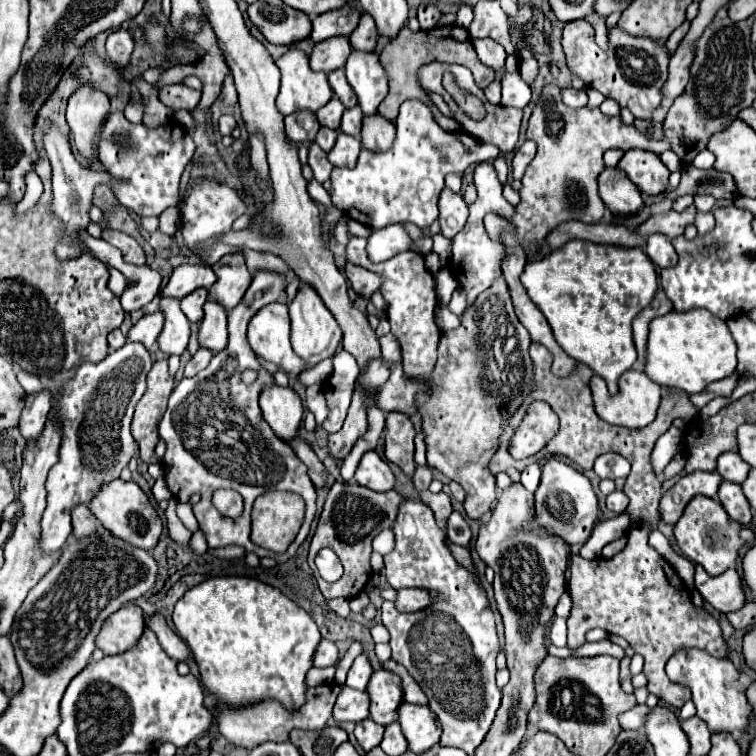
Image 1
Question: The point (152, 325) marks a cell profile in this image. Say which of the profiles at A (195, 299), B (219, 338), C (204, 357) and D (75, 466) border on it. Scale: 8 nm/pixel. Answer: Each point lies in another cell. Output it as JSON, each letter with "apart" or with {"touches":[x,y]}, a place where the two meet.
{"A":"apart","B":"apart","C":"apart","D":{"touches":[140,343]}}

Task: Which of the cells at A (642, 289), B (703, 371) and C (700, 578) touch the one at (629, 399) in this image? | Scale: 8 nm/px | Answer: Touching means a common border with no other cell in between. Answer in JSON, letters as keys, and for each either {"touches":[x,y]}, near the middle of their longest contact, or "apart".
{"A":{"touches":[617,383]},"B":{"touches":[651,379]},"C":"apart"}

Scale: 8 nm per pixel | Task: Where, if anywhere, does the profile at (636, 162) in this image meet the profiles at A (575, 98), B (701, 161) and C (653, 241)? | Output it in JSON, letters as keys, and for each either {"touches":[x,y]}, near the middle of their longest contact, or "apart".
{"A":"apart","B":"apart","C":"apart"}

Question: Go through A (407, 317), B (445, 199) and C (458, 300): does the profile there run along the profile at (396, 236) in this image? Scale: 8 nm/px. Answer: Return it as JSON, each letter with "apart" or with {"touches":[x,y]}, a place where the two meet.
{"A":{"touches":[382,260]},"B":"apart","C":"apart"}

